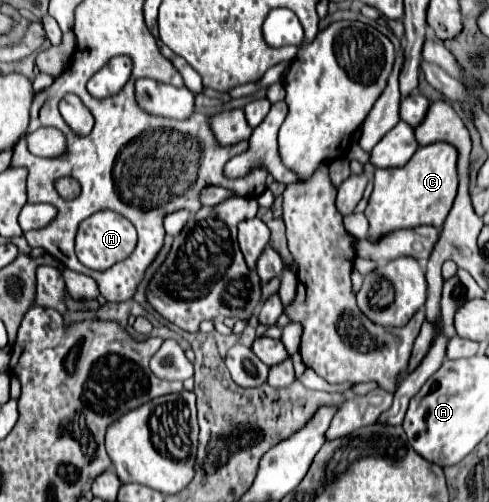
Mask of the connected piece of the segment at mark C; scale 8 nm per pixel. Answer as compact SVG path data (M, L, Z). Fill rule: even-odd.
M430 143L426 147L420 147L414 153L412 161L402 167L376 169L374 191L364 211L370 221L370 239L378 239L384 233L406 227L440 227L452 207L458 189L456 161L458 149L454 149L450 143Z

